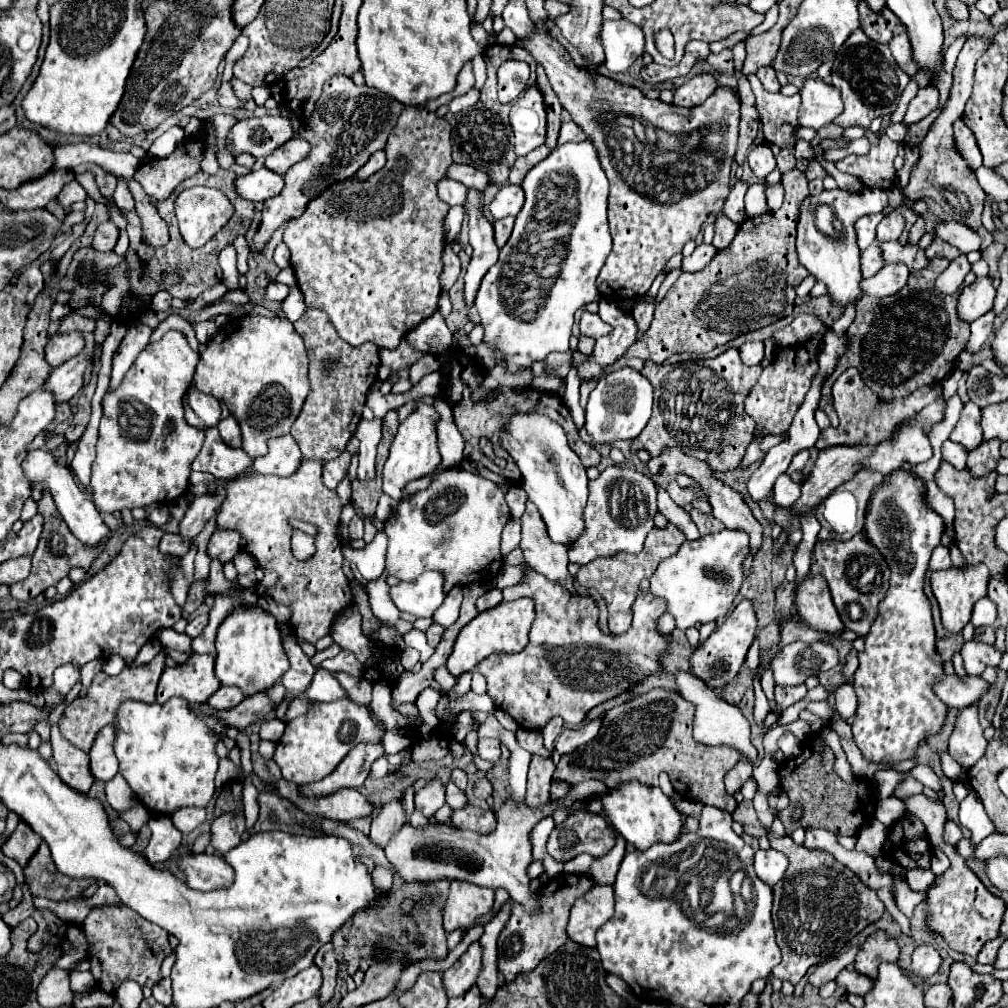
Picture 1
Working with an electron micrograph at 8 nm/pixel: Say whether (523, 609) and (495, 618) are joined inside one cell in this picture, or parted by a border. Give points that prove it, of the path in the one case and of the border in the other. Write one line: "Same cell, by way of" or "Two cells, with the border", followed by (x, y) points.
Same cell, by way of (512, 615)

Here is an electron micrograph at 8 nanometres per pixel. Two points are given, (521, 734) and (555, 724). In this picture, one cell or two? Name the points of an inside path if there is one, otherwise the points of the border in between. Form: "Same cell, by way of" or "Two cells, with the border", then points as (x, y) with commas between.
Two cells, with the border (541, 730), (543, 735), (544, 747), (546, 747), (548, 751), (552, 752)

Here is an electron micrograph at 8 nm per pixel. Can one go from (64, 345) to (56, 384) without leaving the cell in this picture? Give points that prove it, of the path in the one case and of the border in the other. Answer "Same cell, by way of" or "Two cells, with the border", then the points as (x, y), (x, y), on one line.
Two cells, with the border (53, 368), (59, 367), (62, 363), (69, 361), (72, 357), (76, 357), (76, 355), (82, 352)

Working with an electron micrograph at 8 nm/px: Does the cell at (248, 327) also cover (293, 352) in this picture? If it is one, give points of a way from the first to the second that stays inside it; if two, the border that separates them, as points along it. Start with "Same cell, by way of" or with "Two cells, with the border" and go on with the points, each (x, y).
Same cell, by way of (290, 345)

